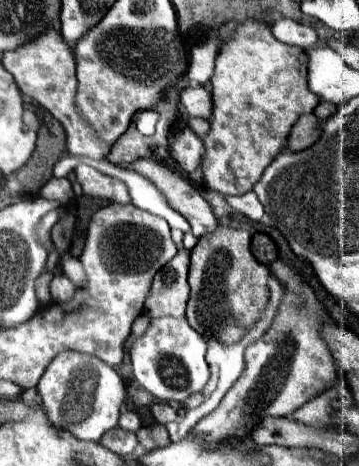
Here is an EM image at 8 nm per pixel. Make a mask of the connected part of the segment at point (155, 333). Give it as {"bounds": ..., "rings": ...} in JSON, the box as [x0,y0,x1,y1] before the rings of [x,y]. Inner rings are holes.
{"bounds":[129,317,209,403],"rings":[[[185,317],[151,319],[147,331],[139,335],[129,349],[133,361],[133,377],[157,399],[161,401],[173,399],[183,403],[191,393],[201,391],[203,385],[209,381],[205,349],[207,349],[205,339],[199,337],[195,329],[191,329]]]}

